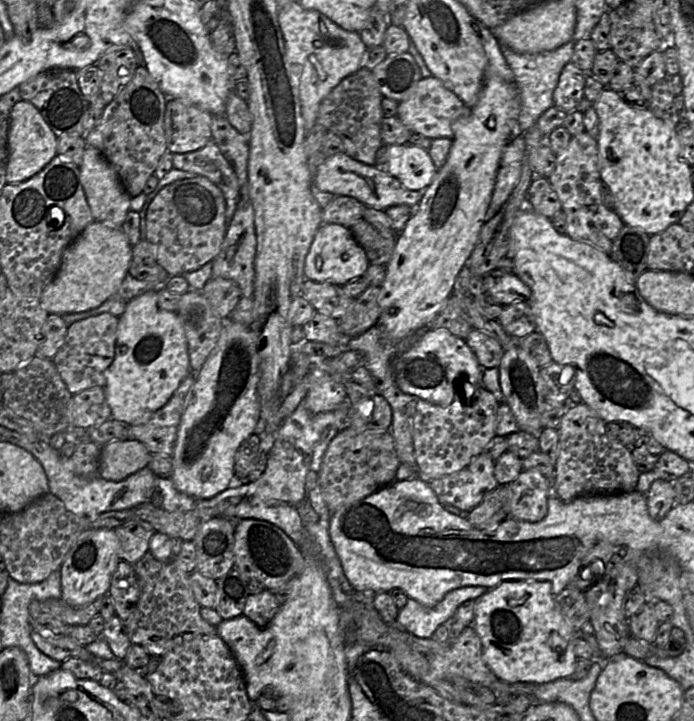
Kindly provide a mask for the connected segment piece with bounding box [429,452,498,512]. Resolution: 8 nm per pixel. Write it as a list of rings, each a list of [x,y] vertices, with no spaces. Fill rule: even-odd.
[[[482,452],[463,469],[430,480],[429,484],[442,505],[469,512],[497,487],[494,468],[495,460]]]

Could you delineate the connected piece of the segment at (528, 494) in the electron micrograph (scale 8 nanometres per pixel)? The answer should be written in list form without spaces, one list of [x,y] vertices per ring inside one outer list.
[[[523,470],[507,485],[509,517],[529,522],[538,522],[546,517],[552,490],[545,476],[537,470]]]

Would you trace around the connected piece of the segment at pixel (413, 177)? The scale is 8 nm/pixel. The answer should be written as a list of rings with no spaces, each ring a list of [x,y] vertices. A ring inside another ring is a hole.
[[[410,144],[387,146],[388,172],[409,190],[425,190],[437,169],[427,150]]]

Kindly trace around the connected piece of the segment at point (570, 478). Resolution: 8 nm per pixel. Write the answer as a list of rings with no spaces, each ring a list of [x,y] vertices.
[[[585,403],[573,404],[556,429],[559,440],[553,492],[560,500],[636,490],[641,472],[633,460],[631,447],[608,436],[606,422],[595,410]]]

